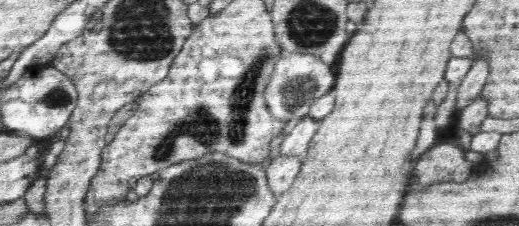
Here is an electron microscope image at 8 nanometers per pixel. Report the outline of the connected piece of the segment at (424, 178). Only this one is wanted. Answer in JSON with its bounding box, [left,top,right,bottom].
[416,142,475,186]

